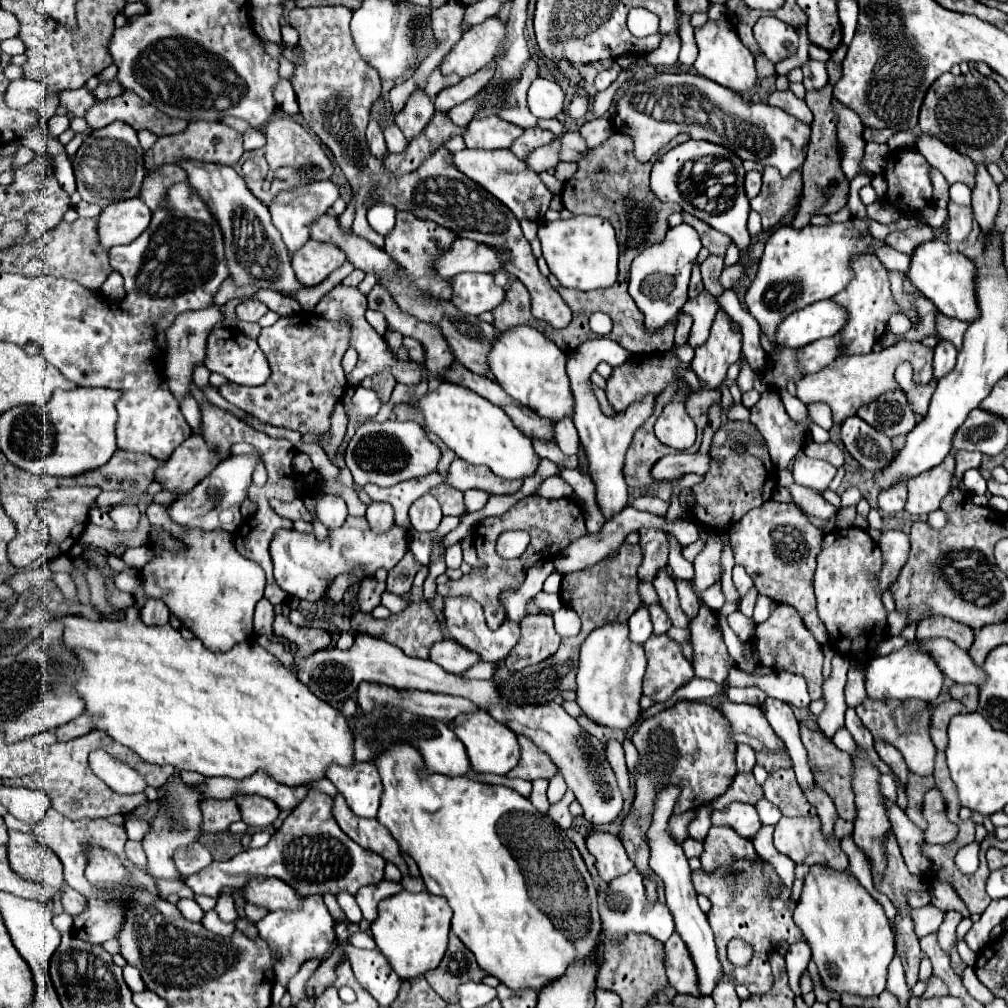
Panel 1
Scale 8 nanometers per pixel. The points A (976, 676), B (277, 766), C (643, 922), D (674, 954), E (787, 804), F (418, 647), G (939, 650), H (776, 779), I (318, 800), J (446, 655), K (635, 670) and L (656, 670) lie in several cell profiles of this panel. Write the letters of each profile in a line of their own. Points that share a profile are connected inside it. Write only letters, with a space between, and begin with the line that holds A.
A G
B
C
D
E H
F
I
J
K
L

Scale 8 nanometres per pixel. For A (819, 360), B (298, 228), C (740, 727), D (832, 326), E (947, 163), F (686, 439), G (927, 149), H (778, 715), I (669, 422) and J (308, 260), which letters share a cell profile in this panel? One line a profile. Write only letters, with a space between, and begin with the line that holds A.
A
B
C
D
E G
F I
H
J

